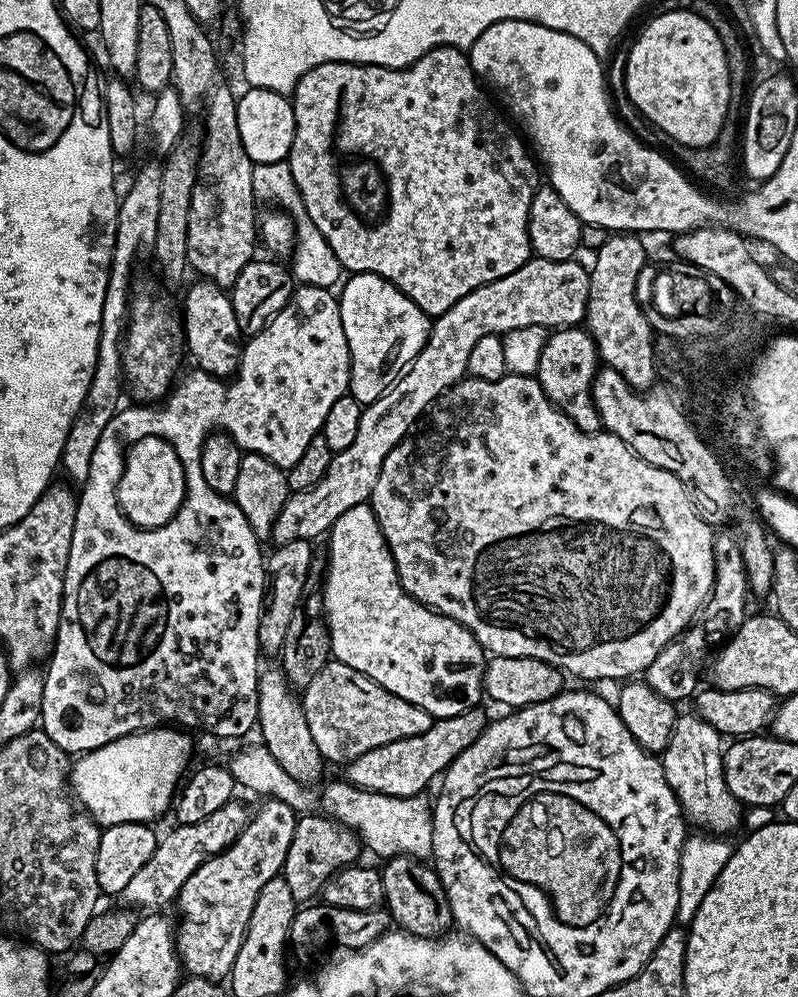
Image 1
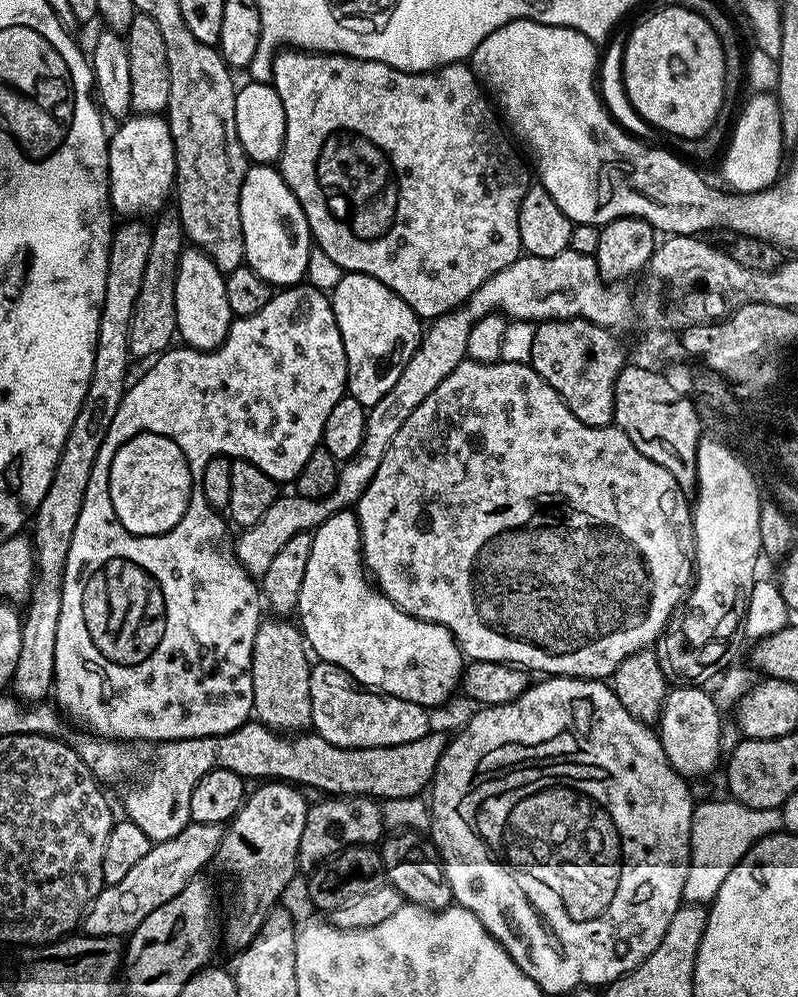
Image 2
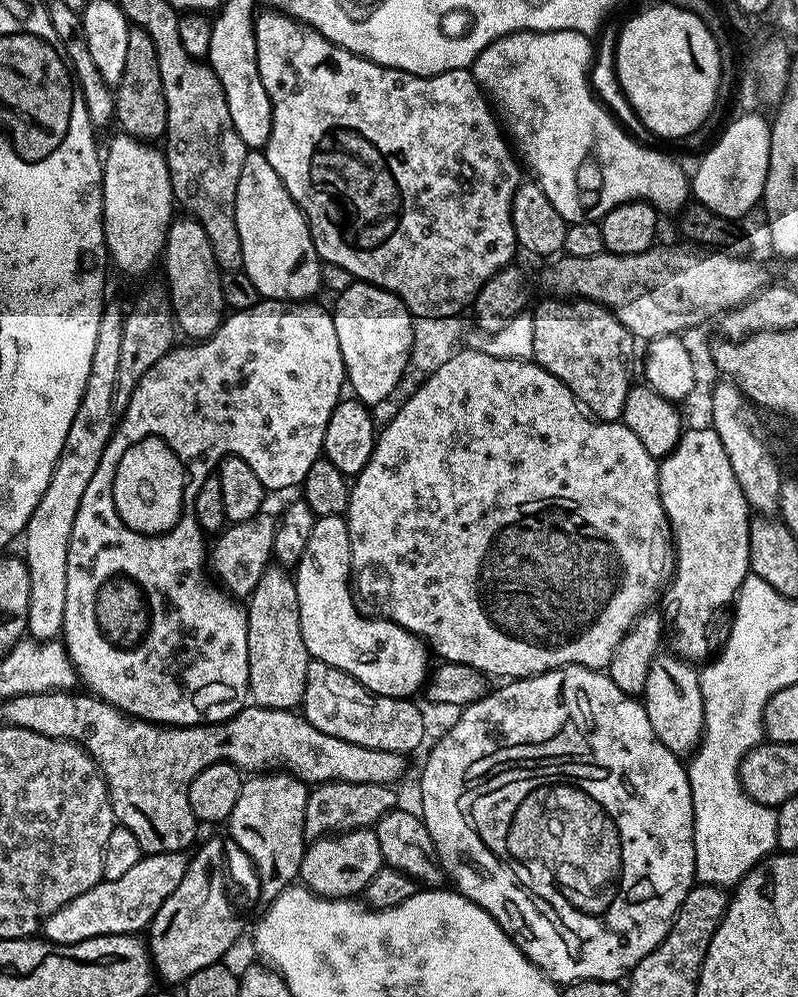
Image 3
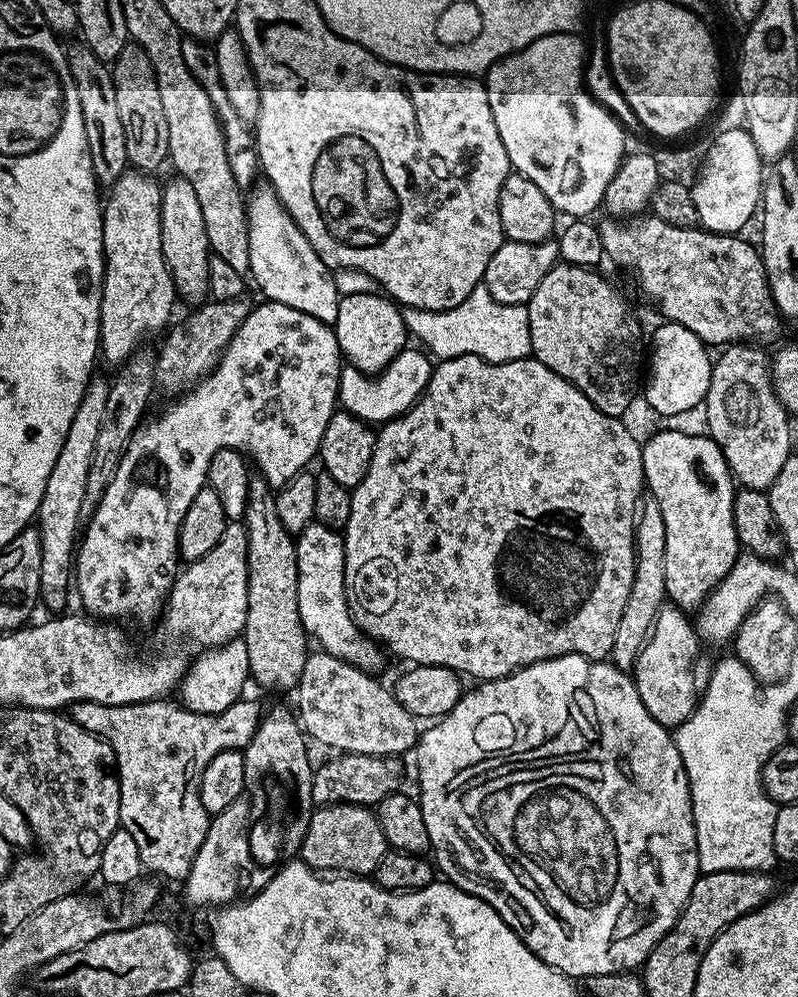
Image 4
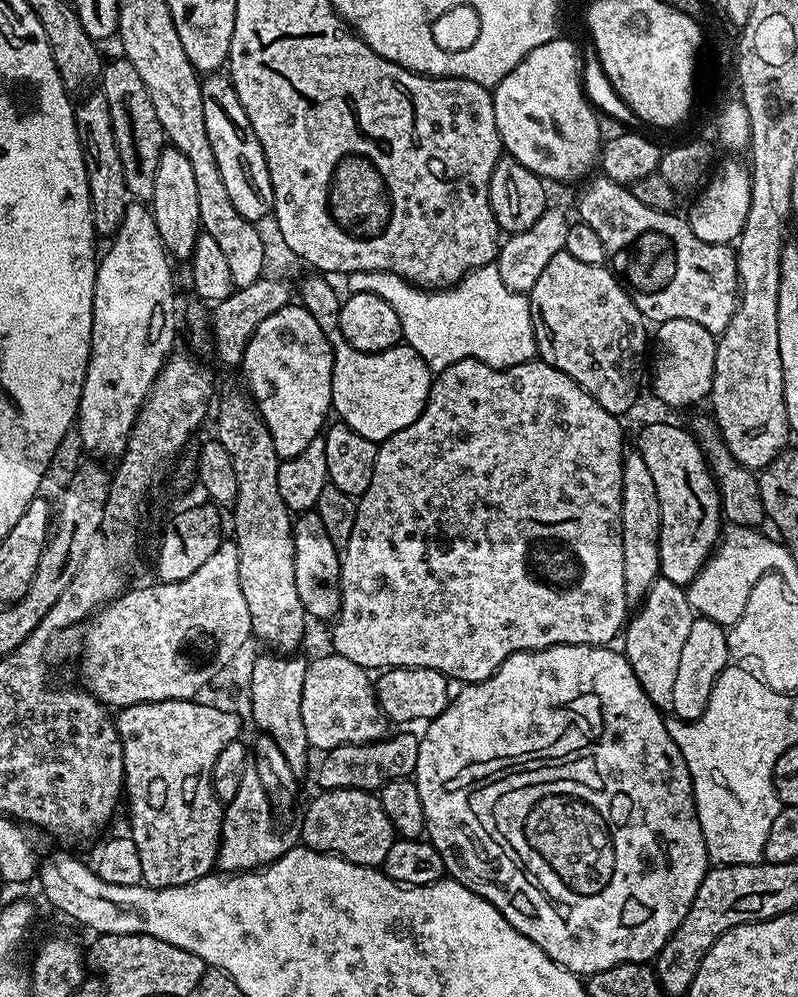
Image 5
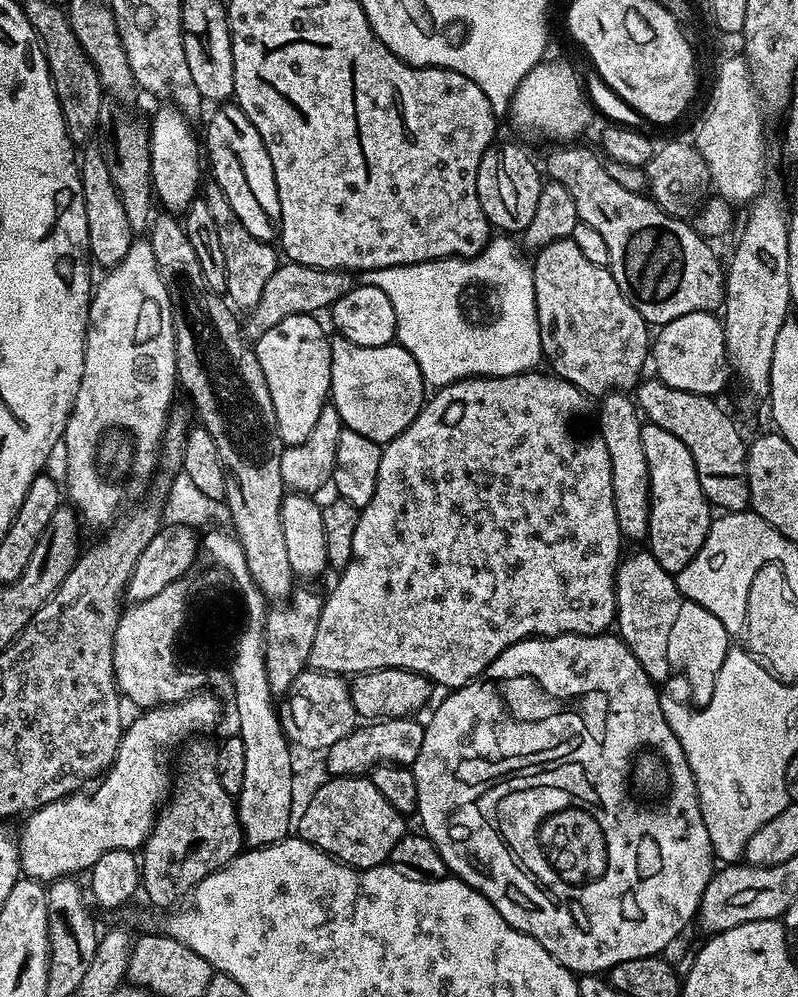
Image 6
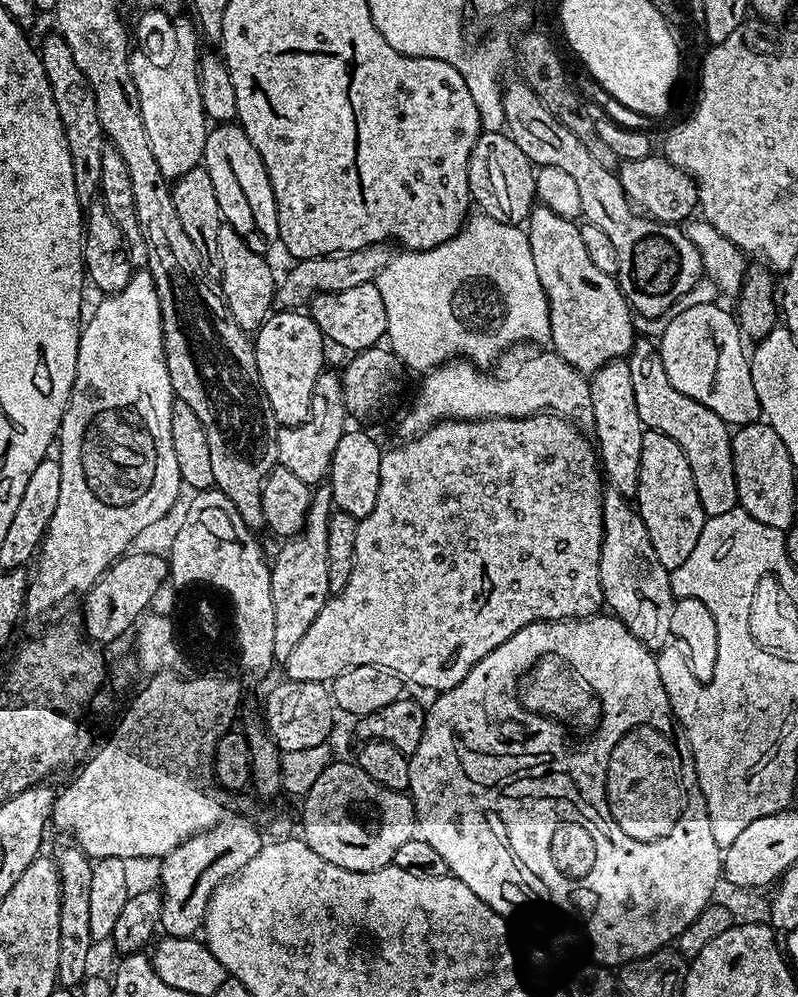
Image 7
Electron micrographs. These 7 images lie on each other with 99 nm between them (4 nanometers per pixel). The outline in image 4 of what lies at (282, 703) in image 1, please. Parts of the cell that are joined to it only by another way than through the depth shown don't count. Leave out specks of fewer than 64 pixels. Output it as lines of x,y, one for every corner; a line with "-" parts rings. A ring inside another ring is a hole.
252,478
248,482
248,501
242,517
248,535
248,609
246,626
242,639
246,646
248,671
253,681
257,680
264,688
295,689
300,683
300,675
310,655
310,637
302,626
298,614
298,558
293,533
282,526
276,509
276,492
263,478

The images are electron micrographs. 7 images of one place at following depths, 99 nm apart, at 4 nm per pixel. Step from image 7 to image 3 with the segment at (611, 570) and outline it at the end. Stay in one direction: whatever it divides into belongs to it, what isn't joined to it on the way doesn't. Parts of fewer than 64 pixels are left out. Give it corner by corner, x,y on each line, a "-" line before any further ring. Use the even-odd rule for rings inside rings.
675,654
657,655
642,693
642,703
654,734
675,756
687,757
696,751
704,735
704,703
699,671

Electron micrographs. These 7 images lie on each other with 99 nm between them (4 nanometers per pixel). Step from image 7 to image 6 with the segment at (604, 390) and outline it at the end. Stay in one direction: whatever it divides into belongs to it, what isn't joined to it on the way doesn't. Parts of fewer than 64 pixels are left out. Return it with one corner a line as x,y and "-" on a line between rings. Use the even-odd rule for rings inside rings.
627,391
609,392
599,401
600,428
598,435
606,442
610,453
610,480
614,482
614,514
618,514
618,526
625,541
647,541
650,522
650,466
646,466
646,450
642,450
642,413
633,397

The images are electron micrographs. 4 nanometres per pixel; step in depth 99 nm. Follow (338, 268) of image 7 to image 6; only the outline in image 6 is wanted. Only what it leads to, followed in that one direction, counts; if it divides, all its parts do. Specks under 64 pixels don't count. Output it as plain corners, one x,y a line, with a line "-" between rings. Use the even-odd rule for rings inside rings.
291,262
281,263
270,274
266,286
262,286
262,298
247,313
248,321
243,321
242,327
249,341
256,341
270,330
270,326
278,326
282,318
302,316
305,314
320,314
320,311
331,309
342,294
346,294
354,286
353,273
348,270
340,271
334,268
315,268
302,266

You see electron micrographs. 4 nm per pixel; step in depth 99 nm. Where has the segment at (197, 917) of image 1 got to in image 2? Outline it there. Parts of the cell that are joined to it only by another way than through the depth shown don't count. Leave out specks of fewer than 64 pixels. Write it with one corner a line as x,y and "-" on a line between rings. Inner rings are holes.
264,782
261,788
256,788
247,793
238,814
233,816
225,827
224,837
216,851
214,860
224,872
229,872
236,879
236,888
240,891
240,901
232,912
232,917
224,924
224,936
232,944
237,944
237,949
244,949
256,936
260,928
260,914
267,914
277,907
280,895
288,888
288,883
298,876
298,842
302,842
302,826
306,826
306,814
309,801
304,801
305,793
299,787
288,782

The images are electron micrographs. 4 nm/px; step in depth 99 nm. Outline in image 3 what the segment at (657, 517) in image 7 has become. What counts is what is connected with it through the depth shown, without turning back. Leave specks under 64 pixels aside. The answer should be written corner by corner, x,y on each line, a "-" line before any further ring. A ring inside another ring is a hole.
714,428
708,429
692,429
681,435
679,443
676,444
676,449
663,457
658,464
660,470
660,497
662,498
662,506
665,514
668,515
668,526
672,530
672,543
676,549
676,570
672,574
672,582
668,585
662,596
662,615
666,625
666,640
672,643
671,651
679,656
682,660
689,662
704,662
713,655
712,643
716,640
716,628
712,623
719,618
724,612
724,607
735,605
736,596
740,592
740,587
744,579
750,575
748,559
750,558
750,507
747,498
744,497
743,490
738,484
738,478
735,477
734,470
731,469
730,459
727,457
726,450
723,449
721,438
715,432

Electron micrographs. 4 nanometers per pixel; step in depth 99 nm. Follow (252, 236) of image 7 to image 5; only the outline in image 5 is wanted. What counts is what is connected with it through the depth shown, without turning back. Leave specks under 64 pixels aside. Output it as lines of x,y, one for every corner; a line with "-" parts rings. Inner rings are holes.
223,71
205,75
200,81
200,89
206,134
210,138
210,146
214,146
214,158
218,162
218,170
222,170
222,182
226,182
230,202
234,202
234,210
238,210
242,218
260,222
267,212
269,215
273,211
273,206
272,183
258,134
254,134
254,126
250,126
250,118
242,102
238,102
231,76

